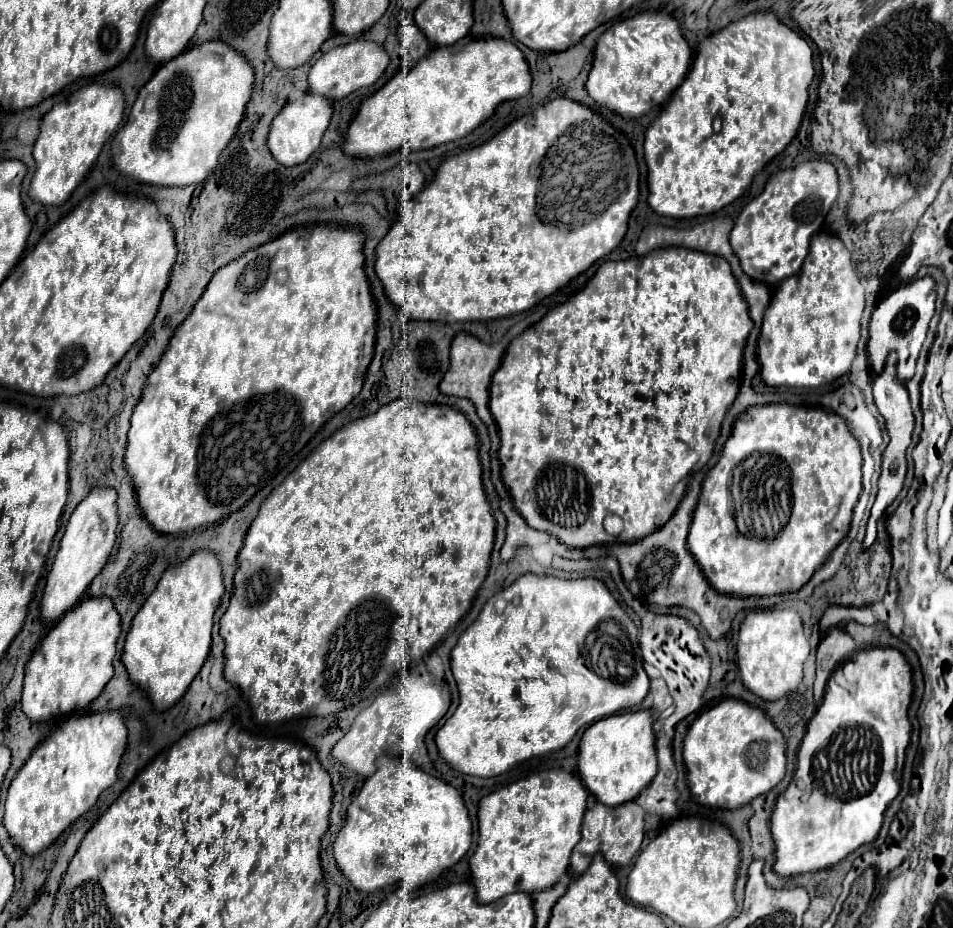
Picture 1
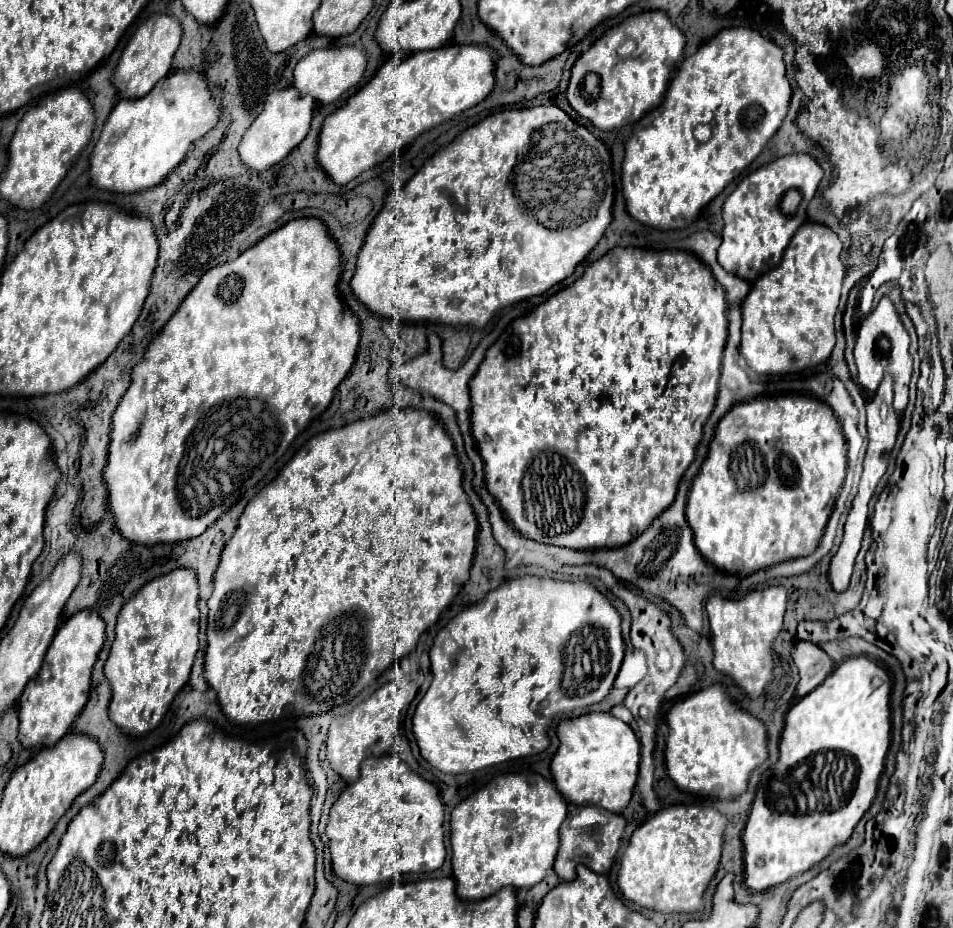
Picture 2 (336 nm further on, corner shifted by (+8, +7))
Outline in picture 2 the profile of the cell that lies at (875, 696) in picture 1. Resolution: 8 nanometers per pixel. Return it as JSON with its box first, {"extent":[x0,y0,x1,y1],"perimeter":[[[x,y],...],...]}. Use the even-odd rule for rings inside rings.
{"extent":[741,656,891,892],"perimeter":[[[857,656],[841,662],[815,690],[789,708],[779,744],[779,760],[761,776],[741,836],[745,886],[749,890],[763,892],[765,888],[787,882],[819,864],[835,846],[849,840],[877,794],[877,780],[889,748],[889,694],[891,680],[887,672],[869,658]]]}

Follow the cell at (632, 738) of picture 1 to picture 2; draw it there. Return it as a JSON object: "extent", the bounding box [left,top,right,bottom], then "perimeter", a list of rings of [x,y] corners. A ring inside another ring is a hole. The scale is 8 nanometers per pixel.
{"extent":[551,712,639,814],"perimeter":[[[593,712],[561,720],[557,738],[559,750],[551,760],[551,774],[561,796],[573,804],[591,804],[619,814],[631,800],[639,770],[639,740],[631,726],[611,714]]]}

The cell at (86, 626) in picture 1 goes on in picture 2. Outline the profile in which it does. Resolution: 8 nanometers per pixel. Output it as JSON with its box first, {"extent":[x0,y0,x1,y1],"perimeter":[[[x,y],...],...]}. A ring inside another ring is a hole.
{"extent":[19,610,105,748],"perimeter":[[[81,610],[67,618],[67,622],[57,630],[47,654],[45,664],[31,680],[19,702],[19,742],[23,748],[35,746],[53,746],[61,740],[73,720],[79,716],[83,706],[89,700],[91,692],[91,670],[97,660],[97,654],[105,642],[105,622],[93,610]]]}

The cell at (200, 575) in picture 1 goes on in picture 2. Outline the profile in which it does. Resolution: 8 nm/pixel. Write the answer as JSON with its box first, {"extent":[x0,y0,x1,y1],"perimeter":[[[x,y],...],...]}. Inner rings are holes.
{"extent":[105,568,197,736],"perimeter":[[[177,568],[145,584],[133,594],[133,600],[127,600],[121,608],[115,642],[105,662],[105,676],[113,690],[109,718],[123,734],[141,736],[157,728],[175,694],[187,684],[197,652],[197,600],[197,574],[187,568]]]}

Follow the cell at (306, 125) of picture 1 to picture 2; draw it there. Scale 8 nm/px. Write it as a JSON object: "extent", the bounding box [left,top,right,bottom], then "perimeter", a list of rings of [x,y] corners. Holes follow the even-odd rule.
{"extent":[239,86,315,170],"perimeter":[[[295,86],[271,92],[263,102],[263,112],[253,120],[239,144],[239,156],[243,164],[253,170],[269,170],[281,162],[307,136],[313,118],[313,104],[315,100],[297,92]]]}

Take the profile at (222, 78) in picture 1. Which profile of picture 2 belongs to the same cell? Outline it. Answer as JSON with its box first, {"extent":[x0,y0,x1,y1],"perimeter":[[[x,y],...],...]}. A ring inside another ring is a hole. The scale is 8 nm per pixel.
{"extent":[89,72,221,194],"perimeter":[[[171,72],[143,98],[119,100],[89,156],[91,182],[109,192],[135,194],[163,182],[181,164],[193,142],[209,132],[219,118],[221,92],[211,90],[199,72]]]}

